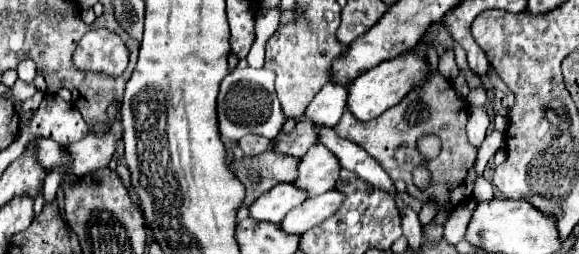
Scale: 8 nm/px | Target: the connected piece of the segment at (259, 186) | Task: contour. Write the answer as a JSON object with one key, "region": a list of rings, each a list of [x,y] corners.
{"region":[[[262,152],[258,156],[244,156],[242,160],[232,160],[230,170],[246,188],[242,206],[252,204],[262,192],[268,192],[280,182],[292,182],[296,176],[296,166],[298,158],[280,156],[276,152]]]}

